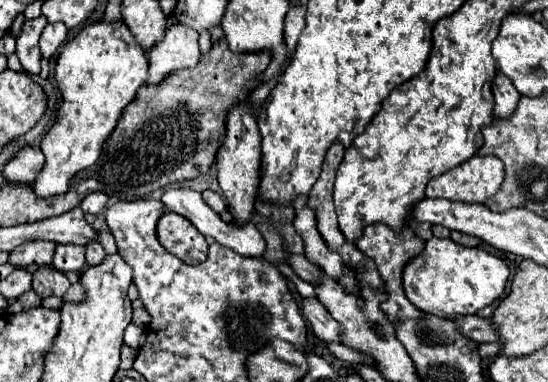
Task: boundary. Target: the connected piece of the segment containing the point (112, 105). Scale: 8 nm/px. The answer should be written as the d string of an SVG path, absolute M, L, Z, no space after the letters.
M123 18L115 22L99 20L93 24L87 24L75 38L71 38L59 52L57 66L55 66L55 80L59 84L59 90L63 94L63 102L57 114L57 124L51 126L51 130L45 134L41 142L41 150L45 154L45 166L39 172L37 180L33 182L37 196L55 196L55 194L65 194L69 188L69 180L73 178L75 172L89 168L91 164L97 162L101 154L101 146L113 132L123 108L135 98L137 90L147 84L149 76L149 60L147 52L141 44L137 44L135 36L123 22Z

